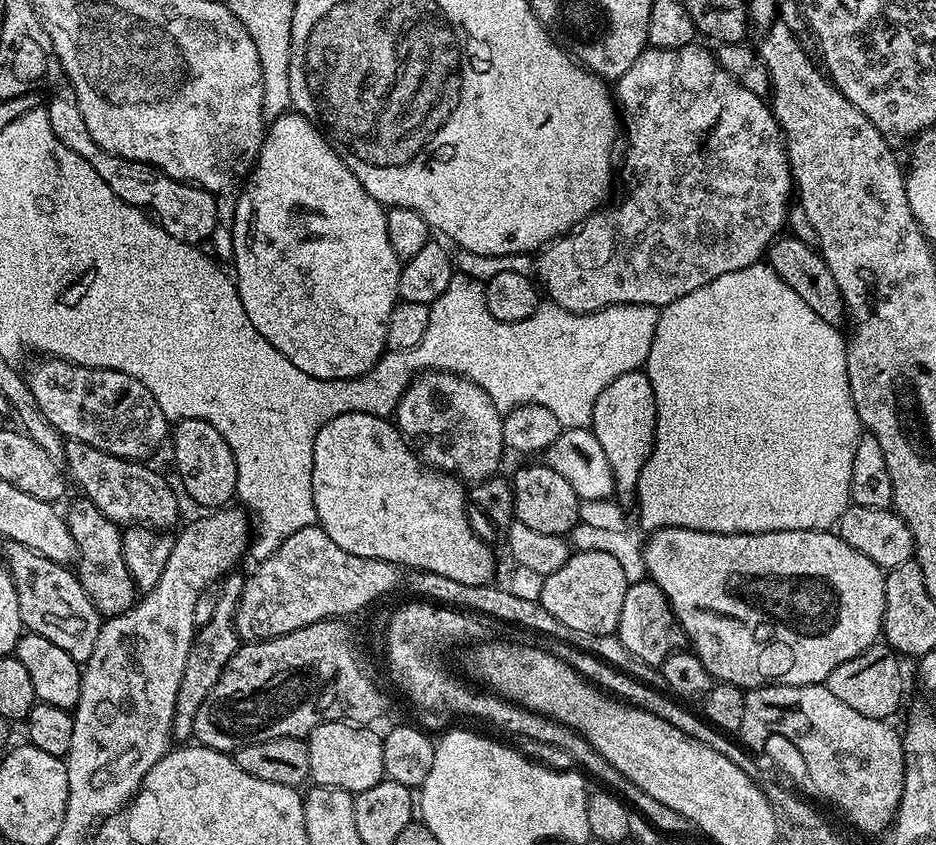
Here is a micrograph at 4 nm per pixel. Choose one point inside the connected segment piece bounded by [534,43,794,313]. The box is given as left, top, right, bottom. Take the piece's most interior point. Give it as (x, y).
(708, 177)

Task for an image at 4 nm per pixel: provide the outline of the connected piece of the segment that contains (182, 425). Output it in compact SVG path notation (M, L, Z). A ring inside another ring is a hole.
M198 418L179 421L171 429L171 444L172 456L176 459L176 472L180 475L179 487L182 492L184 487L185 497L188 495L194 503L201 504L204 510L219 510L235 497L238 466L230 446L226 446L226 438L222 438L222 434L218 434L210 422Z

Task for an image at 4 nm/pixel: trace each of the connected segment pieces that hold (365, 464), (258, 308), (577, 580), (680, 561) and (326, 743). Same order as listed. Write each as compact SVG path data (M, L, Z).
M347 412L326 422L326 426L322 426L322 430L318 430L318 438L314 442L314 462L312 463L312 489L314 490L316 518L324 533L330 538L334 538L334 542L338 542L338 546L342 546L342 550L350 550L350 554L358 554L362 558L378 558L397 566L403 566L405 569L408 567L408 570L442 574L442 578L450 578L454 582L462 582L466 586L489 583L496 572L496 556L483 544L485 541L478 535L477 529L470 519L470 512L466 507L466 488L465 492L464 488L465 485L456 477L425 464L414 451L413 445L404 439L404 435L400 433L399 428L391 419L365 412Z
M298 111L284 112L267 125L256 166L248 173L236 196L232 260L236 264L234 279L242 298L242 306L246 310L246 318L250 318L254 330L258 330L258 334L262 334L262 338L266 338L266 342L270 342L274 350L282 350L282 354L286 354L286 358L290 358L290 362L294 362L298 370L323 380L354 380L358 376L365 376L384 355L388 319L398 303L398 278L402 267L402 262L394 254L394 246L390 246L386 234L386 209L369 194L362 182L358 182L358 178L354 178L350 166L342 162L340 155L332 149L330 141L324 137L323 131Z
M573 551L564 566L544 577L539 602L558 622L570 626L570 630L610 634L616 631L622 618L622 598L626 598L628 585L626 574L622 574L622 562L614 559L614 554Z
M659 528L647 537L642 551L648 567L648 576L653 584L657 584L666 594L668 605L685 634L691 651L710 670L713 681L726 684L737 684L739 688L751 690L763 688L766 684L824 684L834 666L842 666L842 662L850 662L858 654L862 654L881 639L884 627L884 573L866 554L858 554L854 546L846 546L846 542L832 530L782 530L770 532L761 530L750 534L714 534L702 530L686 530L685 528Z
M328 720L308 733L310 750L310 780L313 785L338 786L353 794L370 790L379 780L385 779L382 750L384 741L381 733L368 726L346 720Z

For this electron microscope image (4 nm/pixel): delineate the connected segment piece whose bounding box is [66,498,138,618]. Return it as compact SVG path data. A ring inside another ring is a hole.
M79 498L66 511L68 529L76 543L78 559L74 571L80 577L82 590L94 602L101 617L107 618L122 614L131 608L138 596L136 583L130 578L130 570L126 570L126 562L122 558L122 532L116 523L108 520L86 498Z

